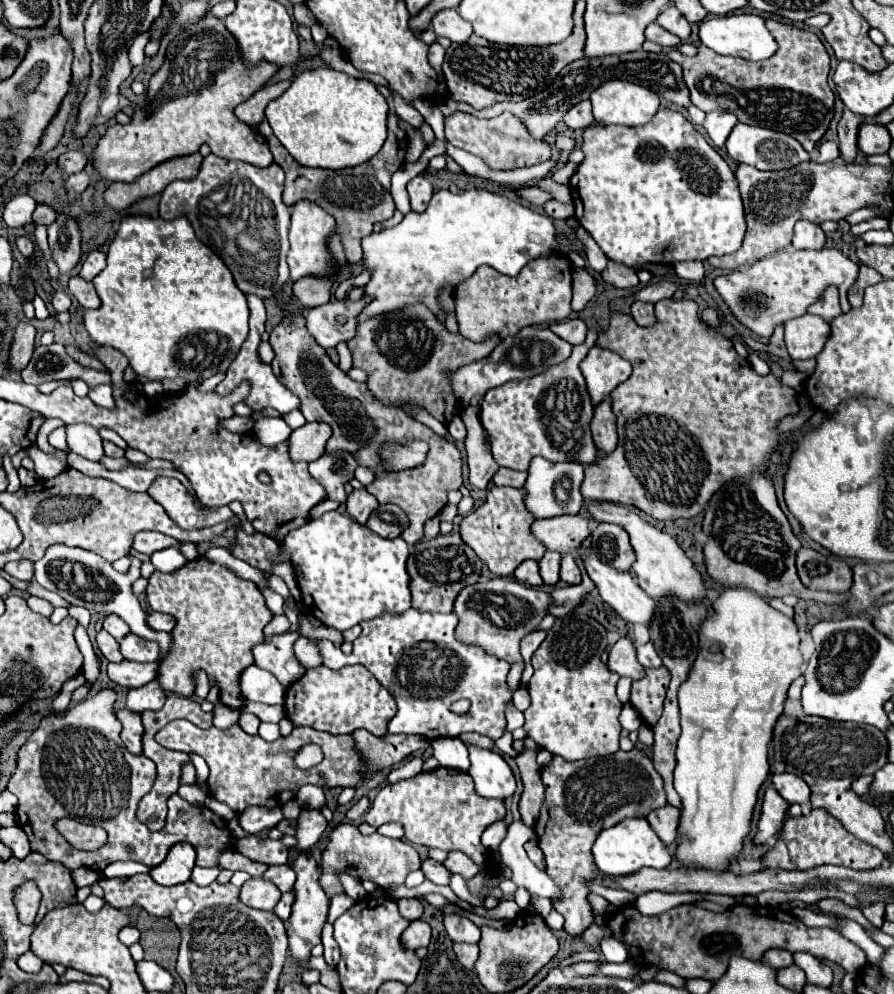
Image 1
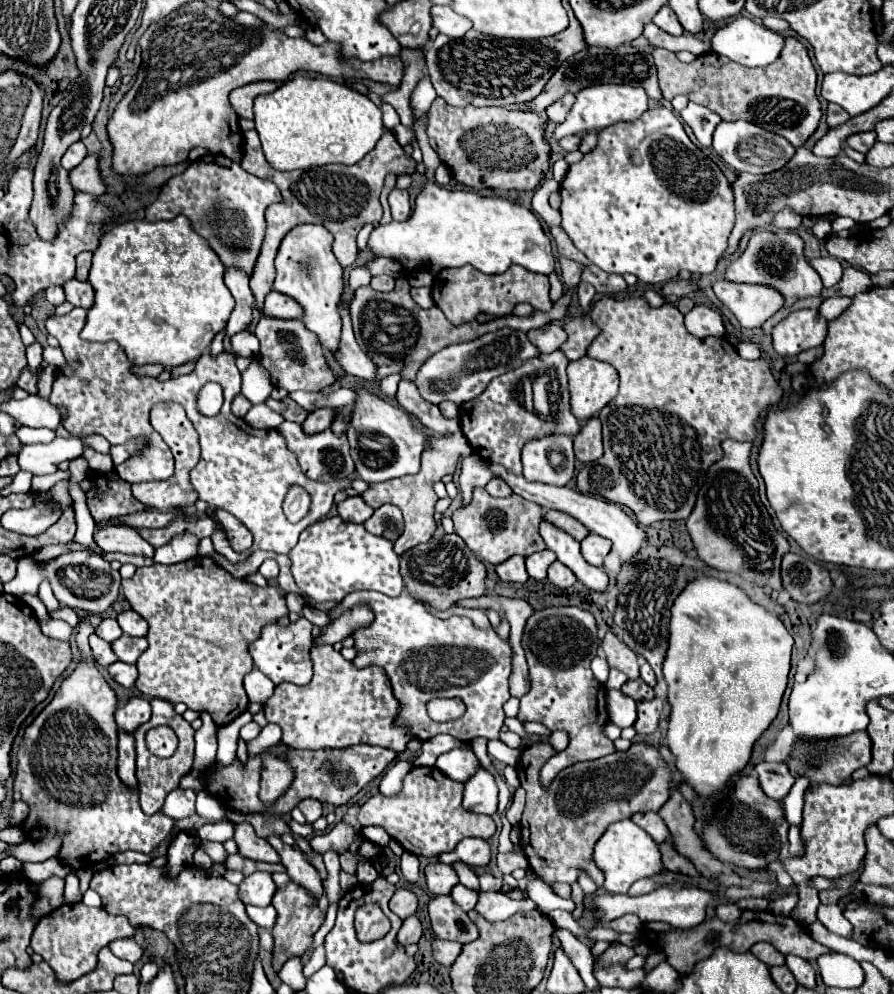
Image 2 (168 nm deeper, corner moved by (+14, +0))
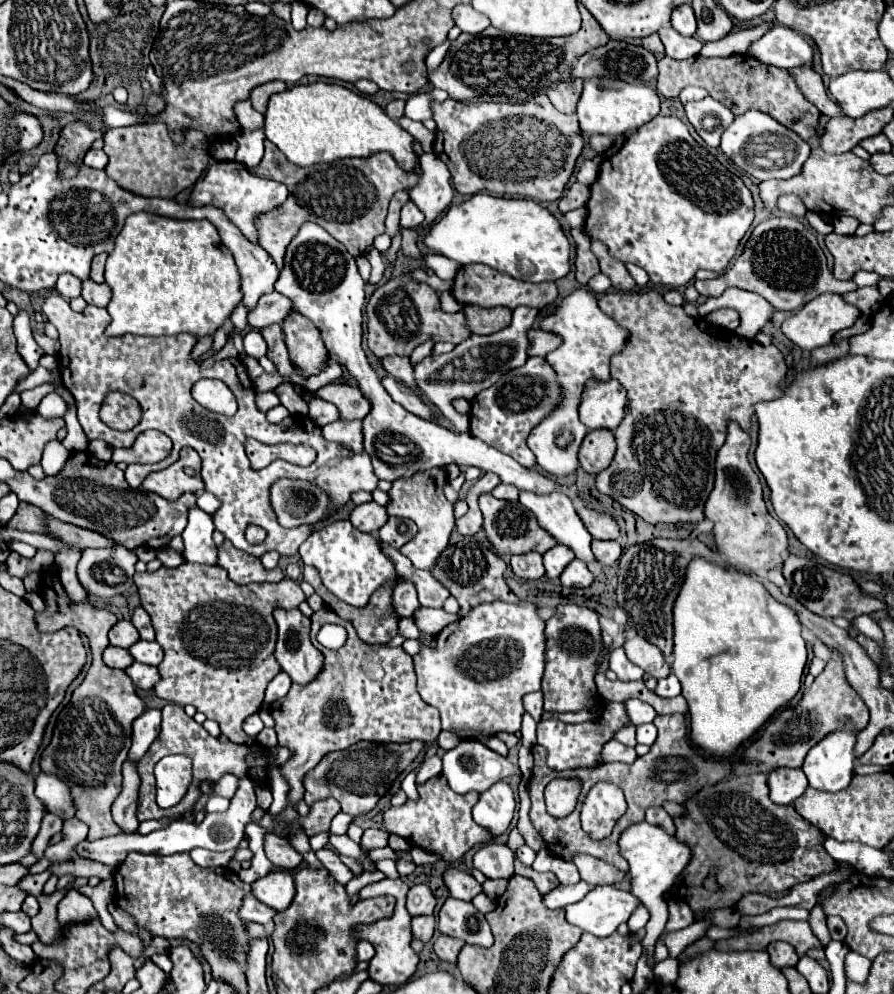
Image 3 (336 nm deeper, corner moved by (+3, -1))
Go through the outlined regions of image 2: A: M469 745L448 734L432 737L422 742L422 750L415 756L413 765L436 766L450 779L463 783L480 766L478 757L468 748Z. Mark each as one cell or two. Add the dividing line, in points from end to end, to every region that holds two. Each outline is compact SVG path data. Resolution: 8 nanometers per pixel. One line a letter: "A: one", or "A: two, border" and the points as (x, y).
A: two, border (467, 748), (452, 748), (442, 752), (434, 760), (435, 765)

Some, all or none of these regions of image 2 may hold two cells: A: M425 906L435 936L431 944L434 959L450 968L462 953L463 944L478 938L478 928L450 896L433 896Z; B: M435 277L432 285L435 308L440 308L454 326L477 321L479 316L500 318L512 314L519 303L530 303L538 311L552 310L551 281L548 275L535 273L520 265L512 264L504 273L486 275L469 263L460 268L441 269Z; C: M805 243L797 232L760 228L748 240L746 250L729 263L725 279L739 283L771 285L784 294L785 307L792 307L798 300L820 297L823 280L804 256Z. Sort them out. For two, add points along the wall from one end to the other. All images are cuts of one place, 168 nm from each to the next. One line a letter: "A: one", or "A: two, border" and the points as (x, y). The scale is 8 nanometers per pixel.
A: two, border (435, 938), (455, 940), (462, 944)
B: one
C: one

